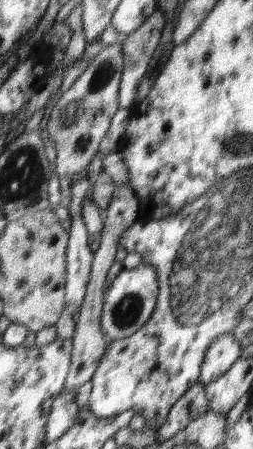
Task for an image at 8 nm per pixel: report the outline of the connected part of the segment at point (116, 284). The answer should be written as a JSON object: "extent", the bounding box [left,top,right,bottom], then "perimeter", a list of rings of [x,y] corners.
{"extent":[102,263,158,340],"perimeter":[[[140,263],[135,269],[123,268],[116,278],[107,282],[103,293],[102,332],[111,340],[121,340],[138,333],[152,317],[158,299],[158,270]]]}

